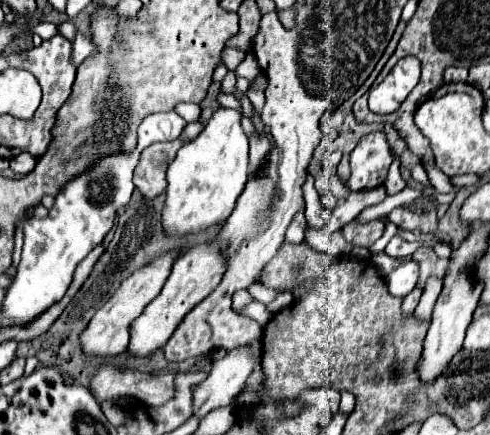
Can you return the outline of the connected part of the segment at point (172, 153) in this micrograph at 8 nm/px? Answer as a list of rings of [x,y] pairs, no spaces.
[[[190,123],[182,131],[182,135],[170,143],[156,143],[142,151],[140,163],[134,171],[134,185],[144,197],[158,197],[166,189],[166,167],[174,161],[178,149],[194,139],[200,133],[200,123]]]

